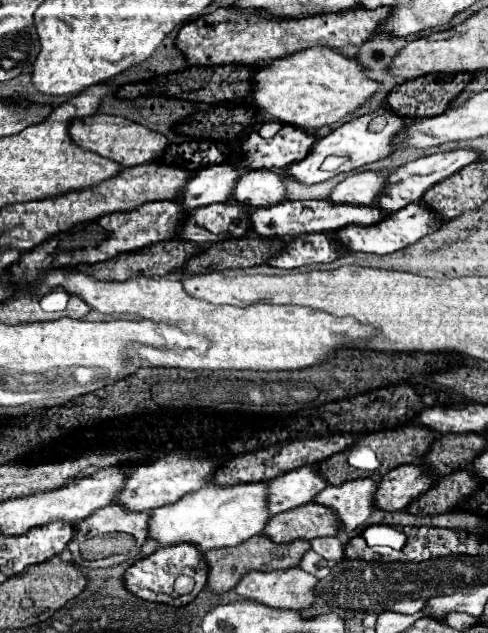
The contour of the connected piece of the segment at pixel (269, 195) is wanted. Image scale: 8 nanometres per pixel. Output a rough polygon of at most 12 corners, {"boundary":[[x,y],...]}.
{"boundary":[[240,174],[232,200],[264,208],[284,200],[284,176]]}

